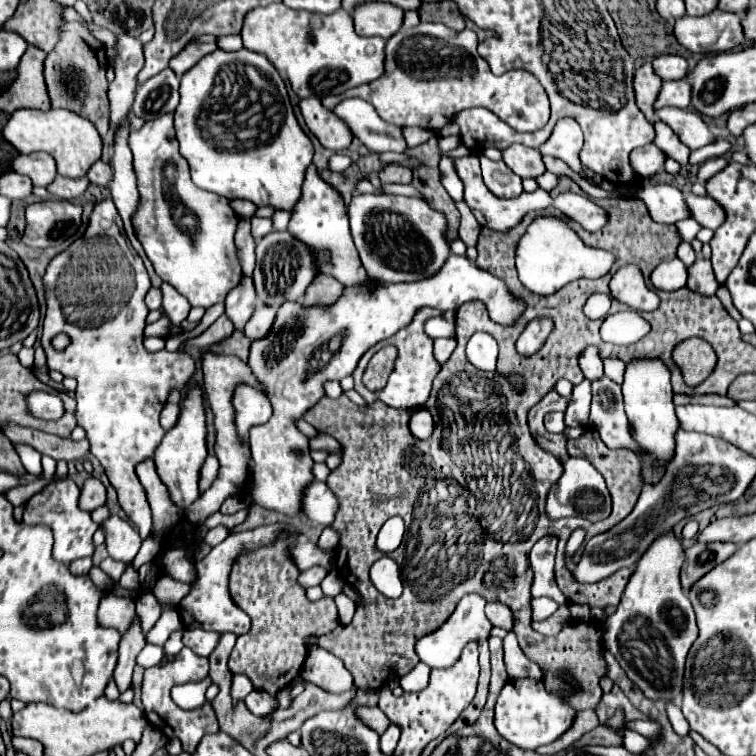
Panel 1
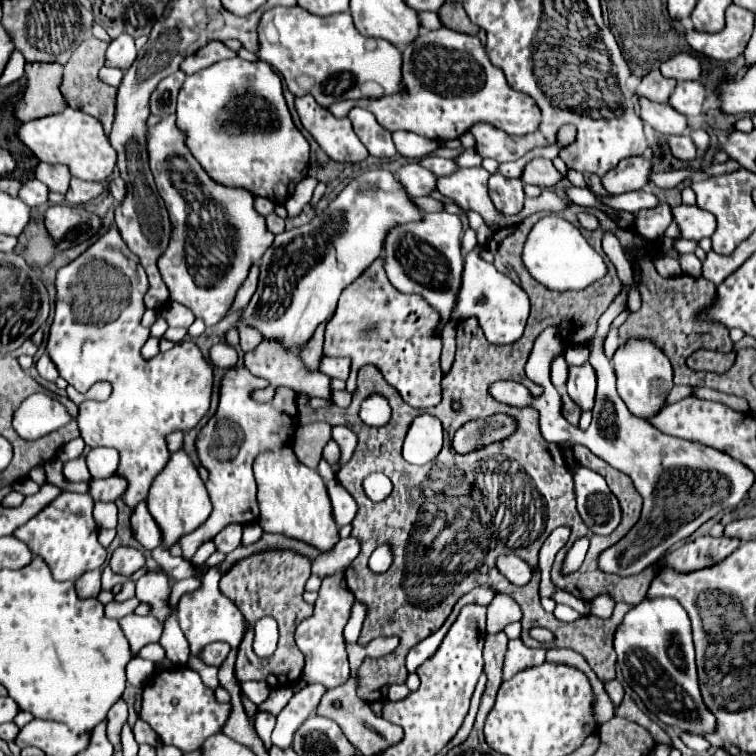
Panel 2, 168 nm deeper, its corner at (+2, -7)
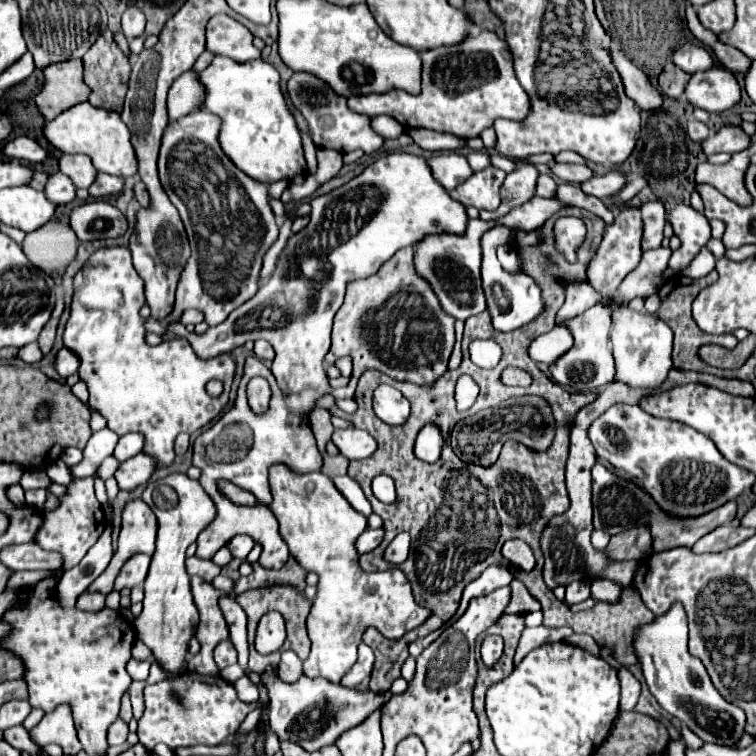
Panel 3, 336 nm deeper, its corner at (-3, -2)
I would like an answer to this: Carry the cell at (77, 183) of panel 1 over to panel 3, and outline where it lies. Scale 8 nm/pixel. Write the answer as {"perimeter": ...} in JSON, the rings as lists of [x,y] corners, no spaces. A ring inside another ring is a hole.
{"perimeter":[[[98,172],[92,186],[88,188],[90,196],[92,198],[100,198],[100,196],[112,196],[112,194],[118,194],[122,190],[122,184],[124,184],[124,178],[120,176],[110,176],[110,174],[102,174]]]}

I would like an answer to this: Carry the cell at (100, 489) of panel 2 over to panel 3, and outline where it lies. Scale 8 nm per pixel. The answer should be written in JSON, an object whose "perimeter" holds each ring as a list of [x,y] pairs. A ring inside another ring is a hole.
{"perimeter":[[[136,454],[134,458],[120,464],[114,478],[120,490],[134,490],[136,486],[144,484],[152,474],[154,474],[152,458],[146,458],[146,454]]]}

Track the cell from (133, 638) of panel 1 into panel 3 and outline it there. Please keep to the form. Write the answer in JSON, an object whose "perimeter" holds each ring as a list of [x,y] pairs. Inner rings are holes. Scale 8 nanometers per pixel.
{"perimeter":[[[118,718],[112,722],[112,726],[108,728],[108,744],[110,746],[120,746],[126,742],[126,736],[128,736],[128,724]]]}

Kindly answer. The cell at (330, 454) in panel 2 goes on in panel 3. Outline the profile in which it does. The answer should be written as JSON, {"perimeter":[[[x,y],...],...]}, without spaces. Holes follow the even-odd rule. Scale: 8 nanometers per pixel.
{"perimeter":[[[334,430],[332,442],[338,446],[340,454],[344,454],[350,460],[368,458],[376,450],[374,438],[364,430]]]}

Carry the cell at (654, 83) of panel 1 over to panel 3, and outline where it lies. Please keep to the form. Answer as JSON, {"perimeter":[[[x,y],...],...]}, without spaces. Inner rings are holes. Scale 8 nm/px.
{"perimeter":[[[668,62],[658,76],[658,84],[660,84],[662,94],[666,94],[670,98],[676,98],[678,94],[684,92],[684,86],[686,86],[688,78],[690,78],[690,74],[686,74],[684,70],[680,70],[672,62]]]}

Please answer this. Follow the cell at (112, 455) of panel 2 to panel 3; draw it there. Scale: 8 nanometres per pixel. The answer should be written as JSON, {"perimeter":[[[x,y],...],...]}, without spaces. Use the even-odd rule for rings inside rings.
{"perimeter":[[[126,434],[118,440],[118,444],[114,448],[114,458],[124,462],[124,460],[136,456],[142,450],[142,446],[144,446],[144,438],[140,434]]]}

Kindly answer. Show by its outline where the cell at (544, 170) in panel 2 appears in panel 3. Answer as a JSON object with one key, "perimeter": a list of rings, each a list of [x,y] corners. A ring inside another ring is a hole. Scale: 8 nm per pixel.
{"perimeter":[[[552,162],[550,170],[554,176],[558,176],[564,182],[572,182],[572,184],[580,184],[588,178],[592,178],[592,170],[588,166],[578,166],[578,164],[560,164],[560,162]]]}

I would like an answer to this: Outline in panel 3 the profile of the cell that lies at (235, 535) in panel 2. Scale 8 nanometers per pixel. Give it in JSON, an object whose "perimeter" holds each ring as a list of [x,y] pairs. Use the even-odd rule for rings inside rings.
{"perimeter":[[[238,534],[238,536],[232,538],[232,542],[228,542],[228,550],[232,552],[232,556],[242,560],[242,562],[246,560],[252,546],[254,546],[254,540],[250,536],[246,536],[246,534]]]}

